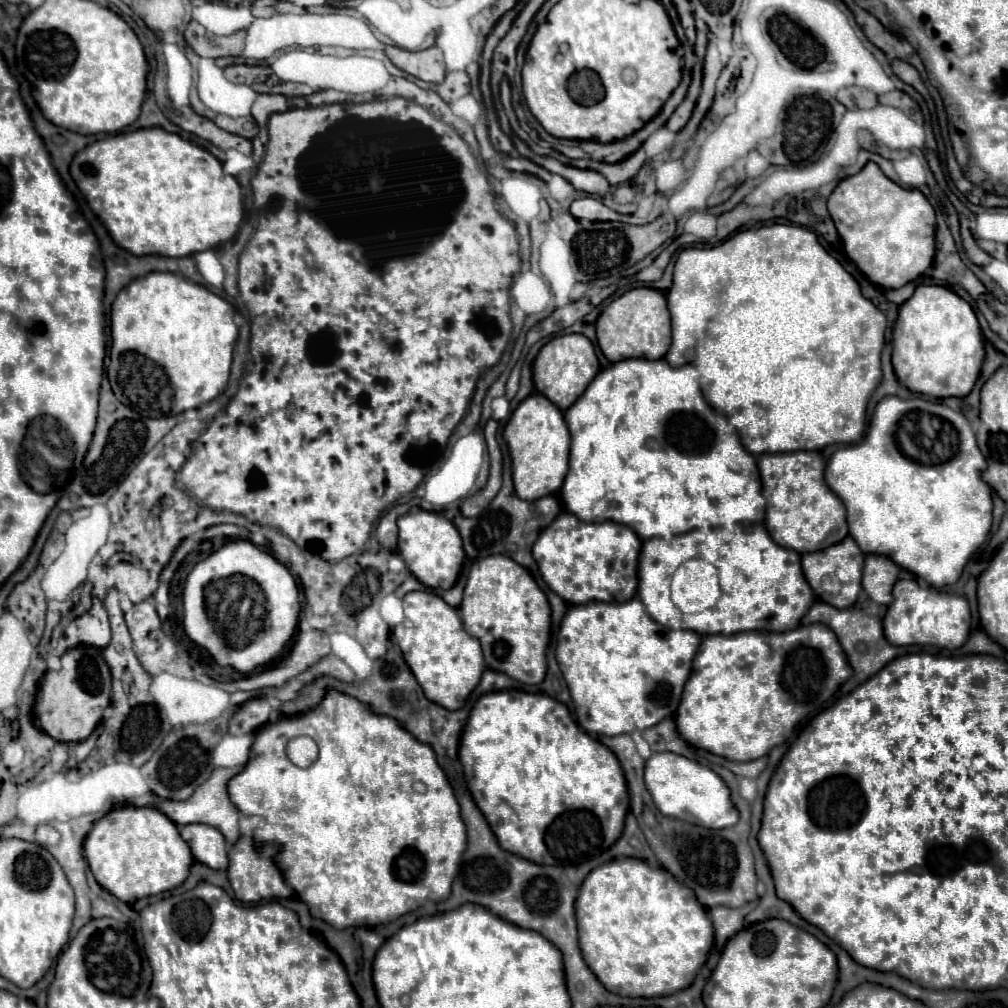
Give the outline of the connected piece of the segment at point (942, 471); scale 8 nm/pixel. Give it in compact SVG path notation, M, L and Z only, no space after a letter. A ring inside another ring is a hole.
M886 396L884 400L878 402L878 406L874 410L874 416L870 420L870 428L868 428L866 436L862 438L862 442L850 444L846 450L838 448L834 452L834 456L830 458L830 462L828 462L824 476L826 476L826 484L844 502L846 512L848 512L850 536L856 540L856 544L860 546L860 550L864 554L880 554L880 556L892 558L892 562L896 562L898 566L902 566L908 572L916 574L918 578L926 580L930 586L942 588L942 586L954 584L960 578L968 558L972 556L974 550L980 548L980 544L986 540L986 536L990 532L990 526L992 526L992 490L982 480L984 470L986 470L986 460L984 460L984 456L982 456L982 452L976 444L976 434L972 432L970 422L960 412L954 412L952 408L946 408L944 404L934 404L934 402L928 402L928 400L922 400L922 398L900 400L896 396Z

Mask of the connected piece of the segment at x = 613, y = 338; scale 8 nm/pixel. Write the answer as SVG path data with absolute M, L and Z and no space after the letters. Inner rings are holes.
M652 288L628 290L602 310L596 320L596 336L602 354L610 362L620 362L627 358L664 358L670 346L670 314L666 308L666 296Z

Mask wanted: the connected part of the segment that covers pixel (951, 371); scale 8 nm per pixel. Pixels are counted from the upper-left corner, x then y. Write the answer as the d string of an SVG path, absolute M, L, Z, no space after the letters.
M918 286L914 296L900 306L892 330L892 366L910 392L944 398L968 396L984 360L984 340L972 306L944 286Z

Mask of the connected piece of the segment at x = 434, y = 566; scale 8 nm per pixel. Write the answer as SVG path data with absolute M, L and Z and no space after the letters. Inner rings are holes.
M414 510L398 518L398 550L404 558L408 570L430 588L442 588L448 590L454 586L458 572L464 562L464 548L462 538L456 530L456 526L446 520L438 512L426 512L426 510Z

